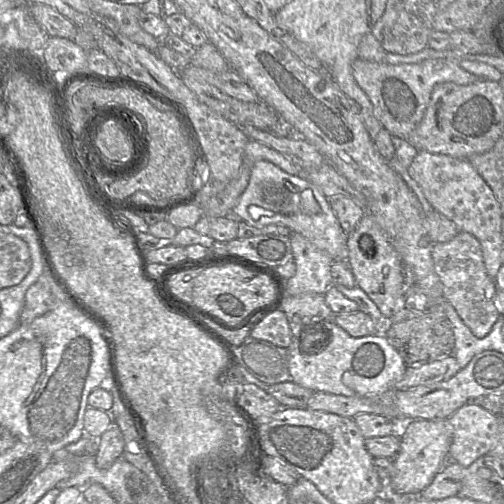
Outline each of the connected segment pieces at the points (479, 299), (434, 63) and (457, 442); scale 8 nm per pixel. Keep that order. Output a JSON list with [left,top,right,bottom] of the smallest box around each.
[[432,231,501,337],[352,58,479,141],[448,404,499,468]]

